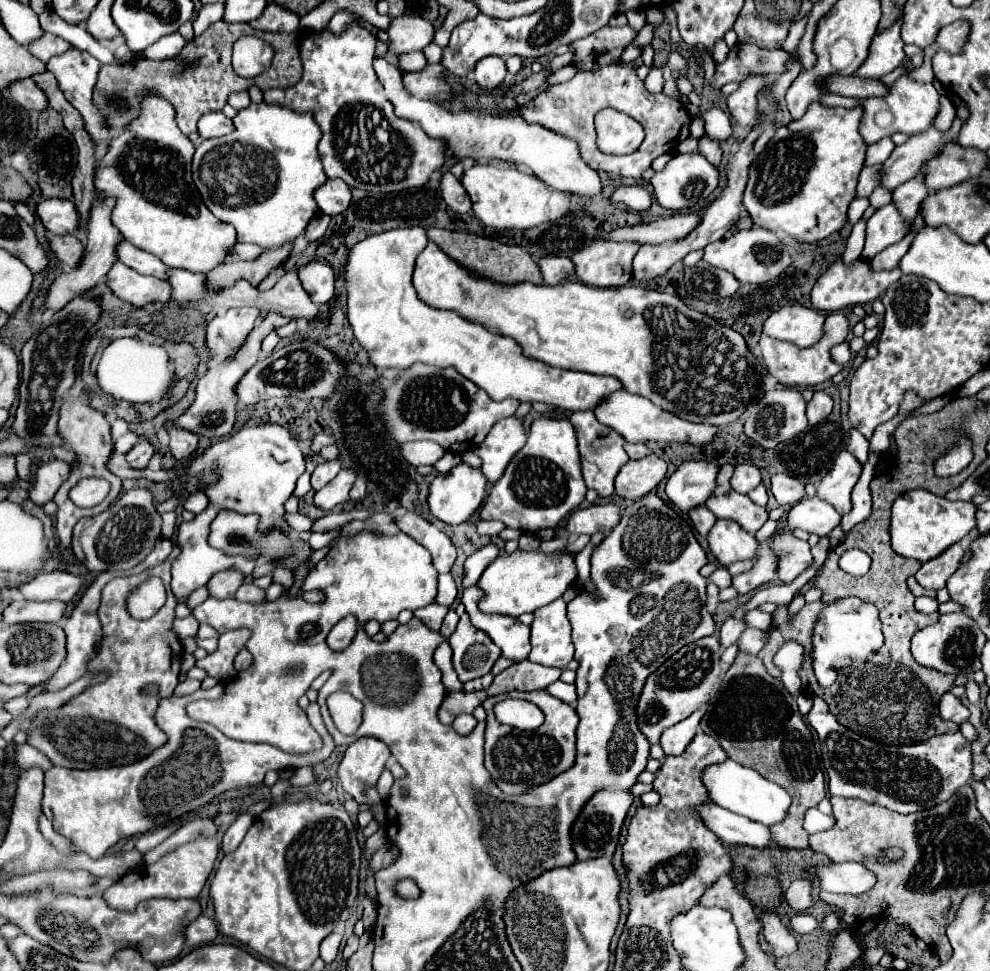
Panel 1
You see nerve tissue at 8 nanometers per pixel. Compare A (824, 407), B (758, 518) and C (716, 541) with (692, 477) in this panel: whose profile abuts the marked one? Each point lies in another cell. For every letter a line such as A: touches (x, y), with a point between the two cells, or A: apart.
A: apart
B: touches (716, 485)
C: apart

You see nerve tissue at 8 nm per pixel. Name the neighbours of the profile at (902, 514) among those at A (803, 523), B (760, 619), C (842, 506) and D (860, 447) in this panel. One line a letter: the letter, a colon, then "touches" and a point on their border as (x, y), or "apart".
A: apart
B: apart
C: apart
D: apart

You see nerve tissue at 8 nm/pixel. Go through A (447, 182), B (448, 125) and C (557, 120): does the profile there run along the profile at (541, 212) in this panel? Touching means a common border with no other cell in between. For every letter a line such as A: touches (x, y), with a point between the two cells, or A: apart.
A: touches (467, 193)
B: touches (536, 176)
C: apart

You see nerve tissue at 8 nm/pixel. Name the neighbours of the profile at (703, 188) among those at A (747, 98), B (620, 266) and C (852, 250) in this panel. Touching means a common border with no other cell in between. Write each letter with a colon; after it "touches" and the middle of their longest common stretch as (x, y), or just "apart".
A: apart
B: apart
C: apart

